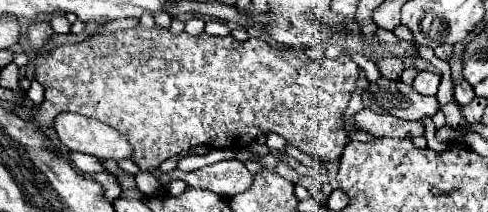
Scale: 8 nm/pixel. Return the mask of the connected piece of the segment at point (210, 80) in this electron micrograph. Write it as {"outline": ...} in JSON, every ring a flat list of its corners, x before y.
{"outline":[[132,28,132,30,122,30,115,33,106,33,102,36,92,36,86,40,86,44,64,44,54,48,48,56,36,56,36,80,44,86,44,102,38,108,38,118,36,122,40,126,50,128,54,124,54,116,60,112,76,112,88,118,96,118,112,128,116,128,118,132,122,132,130,144,132,144,132,162,142,170,154,170,158,168,164,160,168,160,170,156,194,148,194,146,208,146,208,148,216,148,216,150,244,150,248,148,260,134,270,134,276,132,282,138,286,138,286,142,294,144,298,150,302,150,304,154,310,154,319,158,324,163,334,162,338,160,338,156,342,154,344,146,346,146,346,128,344,128,344,110,348,108,350,96,356,90,356,80,358,80,358,64,350,58,350,56,338,56,334,60,330,58,322,58,322,60,312,60,304,50,296,50,296,48,274,48,264,40,258,38,248,38,246,42,238,42,232,36,226,38,214,38,208,34,200,34,200,36,190,36,186,32,182,32,180,36,170,34,166,28,150,28,150,30,140,30,140,28]]}

